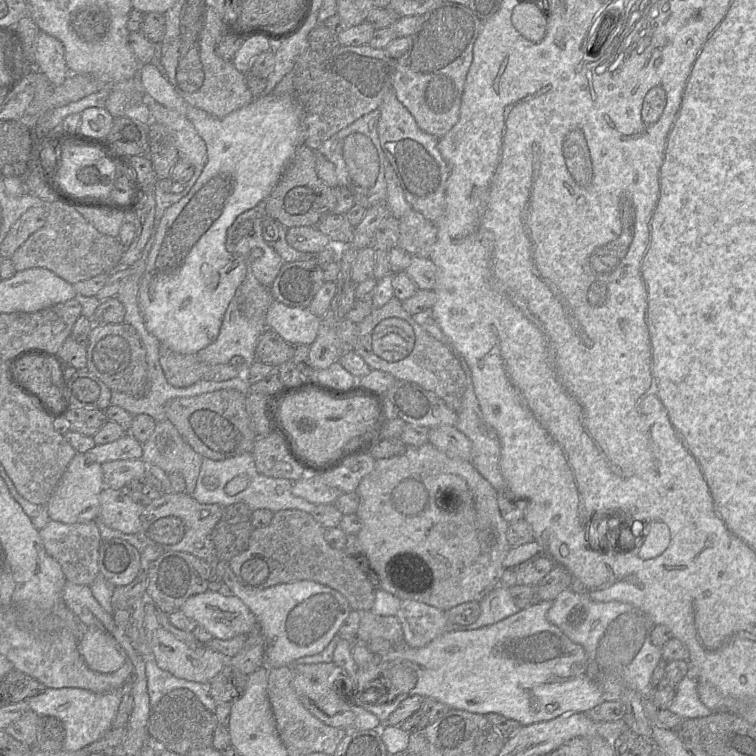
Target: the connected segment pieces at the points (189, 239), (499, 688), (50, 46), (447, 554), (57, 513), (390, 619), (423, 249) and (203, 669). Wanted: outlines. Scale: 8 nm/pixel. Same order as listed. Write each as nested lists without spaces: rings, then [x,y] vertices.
[[[141,64],[137,76],[147,95],[179,112],[194,125],[207,148],[207,161],[199,178],[178,202],[165,211],[160,220],[138,292],[138,303],[146,327],[160,344],[177,353],[196,354],[218,337],[225,311],[246,278],[245,262],[227,249],[229,227],[240,214],[268,199],[297,148],[304,144],[300,105],[293,92],[280,95],[270,93],[255,97],[248,105],[217,118],[200,108],[196,110],[180,99],[158,64]]]
[[[536,601],[530,607],[519,610],[495,624],[476,630],[446,631],[422,648],[405,647],[401,651],[373,656],[367,665],[359,665],[355,700],[362,702],[363,689],[376,678],[387,680],[385,674],[395,666],[410,666],[417,673],[417,683],[408,693],[434,698],[451,709],[487,715],[497,713],[518,721],[522,726],[548,721],[571,713],[587,713],[604,701],[602,691],[586,673],[587,656],[584,648],[571,641],[557,626],[550,623],[547,613],[553,601]]]
[[[39,32],[35,50],[36,68],[54,87],[60,86],[71,74],[65,60],[63,44],[55,37]]]
[[[431,443],[421,446],[406,446],[403,454],[376,460],[373,470],[360,481],[356,493],[360,499],[356,514],[362,523],[362,527],[356,535],[369,560],[370,567],[379,578],[381,589],[393,594],[400,600],[415,600],[442,611],[448,611],[465,602],[480,602],[489,592],[502,585],[502,575],[504,574],[503,562],[512,548],[507,539],[509,524],[500,513],[497,491],[474,468],[470,461],[450,458]]]
[[[76,453],[45,505],[50,520],[64,524],[94,521],[99,515],[100,494],[103,489],[101,464],[88,461],[84,454]]]
[[[372,611],[361,612],[357,641],[368,644],[374,639],[400,641],[403,629],[396,616],[380,616]]]
[[[412,209],[399,219],[399,246],[410,256],[429,258],[437,227]]]
[[[161,626],[153,634],[152,656],[160,669],[199,683],[209,683],[228,663],[220,652],[207,646],[192,649]]]

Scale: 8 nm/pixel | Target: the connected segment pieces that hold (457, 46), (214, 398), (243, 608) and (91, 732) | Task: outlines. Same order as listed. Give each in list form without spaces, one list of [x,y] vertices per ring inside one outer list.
[[[443,1],[421,17],[422,24],[412,34],[410,46],[396,60],[392,91],[413,115],[418,127],[440,139],[459,119],[464,85],[473,60],[473,46],[483,21],[468,6],[449,1]]]
[[[221,389],[192,397],[174,398],[167,402],[168,420],[183,439],[203,458],[219,461],[251,452],[257,435],[246,409],[246,395],[234,389]]]
[[[207,590],[190,596],[181,610],[214,638],[222,640],[249,634],[258,624],[248,606],[230,592]]]
[[[46,688],[27,701],[39,717],[55,717],[65,729],[63,750],[77,751],[100,739],[112,726],[122,699],[122,689],[107,693],[94,693],[83,688]]]

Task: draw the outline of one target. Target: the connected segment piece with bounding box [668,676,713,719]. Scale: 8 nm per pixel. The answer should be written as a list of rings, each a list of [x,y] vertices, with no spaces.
[[[684,677],[677,686],[676,695],[668,706],[668,710],[683,719],[702,718],[711,715],[713,712],[699,698],[697,681],[694,677]]]

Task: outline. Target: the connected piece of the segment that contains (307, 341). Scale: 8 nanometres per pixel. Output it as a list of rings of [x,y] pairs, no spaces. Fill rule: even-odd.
[[[273,301],[266,315],[266,327],[292,346],[310,346],[318,334],[321,318],[308,308],[290,307]]]

